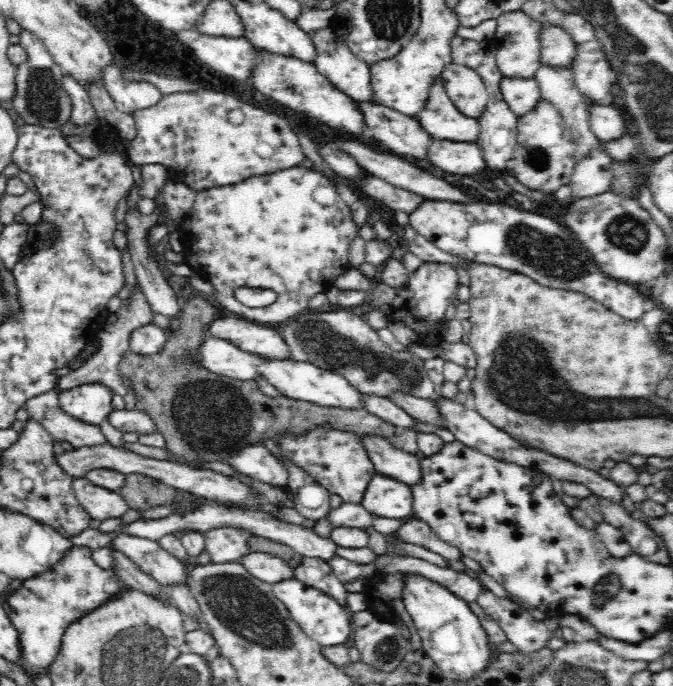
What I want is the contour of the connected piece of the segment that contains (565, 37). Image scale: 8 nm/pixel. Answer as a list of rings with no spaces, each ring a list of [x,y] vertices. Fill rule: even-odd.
[[[543,26],[541,63],[554,69],[571,70],[578,56],[577,42],[557,26]]]

